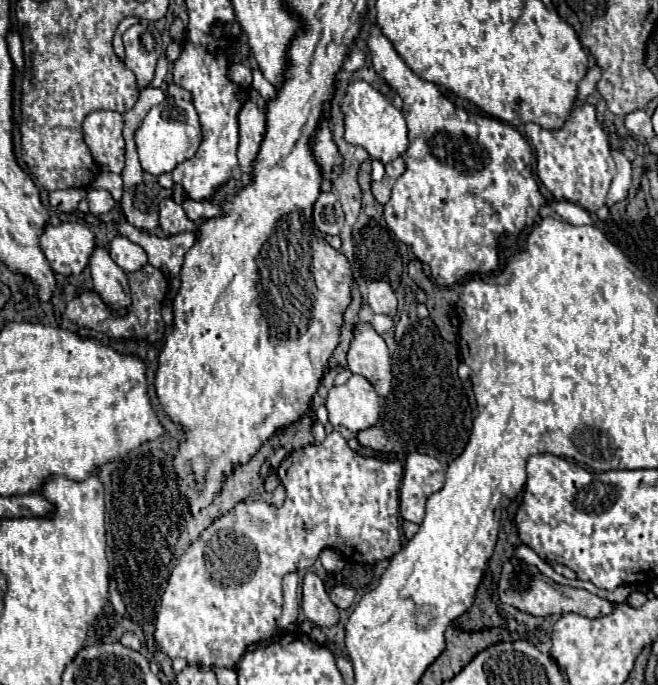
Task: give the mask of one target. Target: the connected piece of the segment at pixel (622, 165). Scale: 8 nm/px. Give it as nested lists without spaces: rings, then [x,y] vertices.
[[[611,148],[611,156],[617,164],[617,176],[613,178],[613,184],[609,188],[609,194],[607,194],[607,206],[613,206],[615,202],[627,198],[629,194],[629,186],[631,186],[631,162],[623,156],[621,150],[617,148]]]

